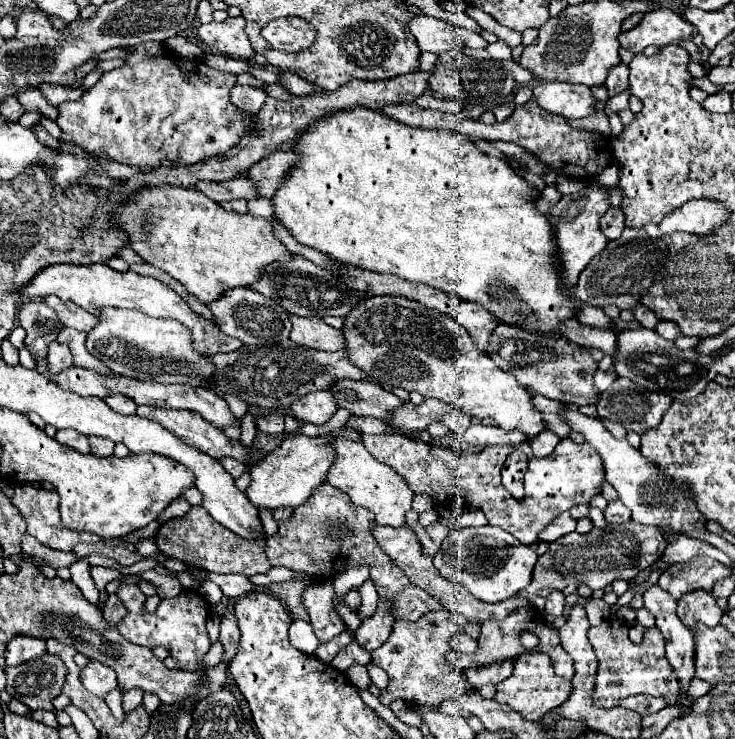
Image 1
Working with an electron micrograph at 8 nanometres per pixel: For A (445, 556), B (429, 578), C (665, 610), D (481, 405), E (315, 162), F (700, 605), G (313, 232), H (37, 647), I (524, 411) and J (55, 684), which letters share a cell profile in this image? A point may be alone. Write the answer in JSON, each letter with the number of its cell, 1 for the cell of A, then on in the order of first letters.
{"A":1,"B":2,"C":3,"D":4,"E":5,"F":6,"G":5,"H":7,"I":4,"J":8}

